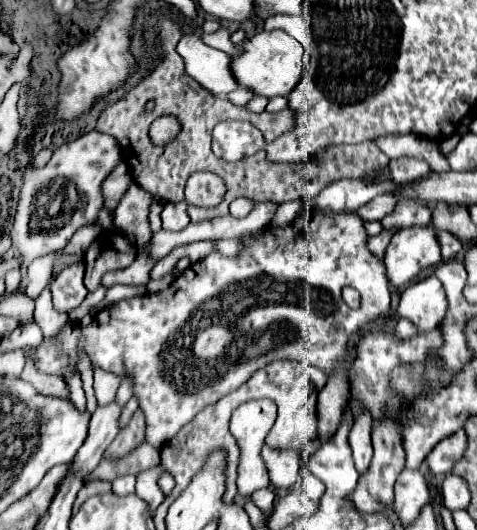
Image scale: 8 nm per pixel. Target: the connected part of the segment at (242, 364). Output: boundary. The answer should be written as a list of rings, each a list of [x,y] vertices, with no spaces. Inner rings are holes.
[[[316,209],[298,215],[288,225],[270,223],[260,231],[246,233],[240,241],[242,251],[238,257],[210,253],[178,275],[166,291],[114,303],[102,309],[86,329],[68,323],[60,333],[60,345],[44,341],[42,347],[38,347],[34,355],[36,367],[44,373],[64,377],[68,373],[66,355],[72,357],[72,365],[76,367],[76,351],[82,347],[92,365],[116,373],[122,379],[130,377],[138,405],[144,411],[145,439],[158,449],[206,405],[238,389],[254,371],[276,359],[296,359],[300,363],[308,359],[310,365],[316,365],[326,375],[338,371],[344,363],[350,369],[352,359],[346,355],[346,341],[350,333],[364,329],[364,325],[370,325],[378,317],[390,315],[386,267],[382,267],[382,259],[366,247],[368,233],[358,213]],[[344,285],[360,291],[360,309],[350,309],[342,301]],[[196,361],[210,369],[210,381],[196,381]]]

